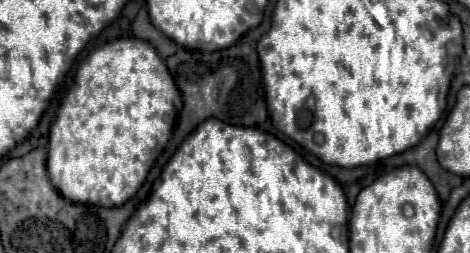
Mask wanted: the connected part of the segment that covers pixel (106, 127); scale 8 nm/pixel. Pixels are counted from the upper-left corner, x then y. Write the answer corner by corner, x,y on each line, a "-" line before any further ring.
123,37
96,47
79,66
73,88
63,98
48,138
49,178
63,198
91,206
123,206
137,194
157,156
165,150
175,114
181,110
181,92
177,90
165,62
149,42

